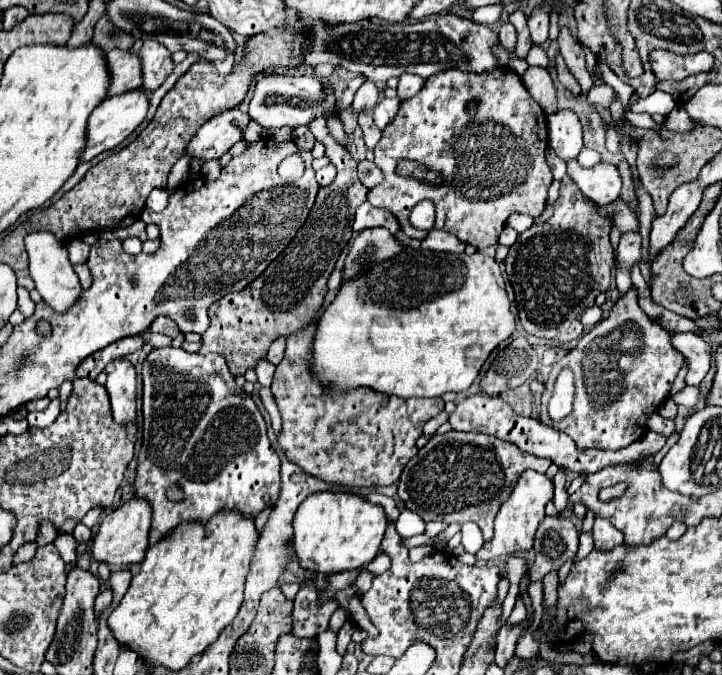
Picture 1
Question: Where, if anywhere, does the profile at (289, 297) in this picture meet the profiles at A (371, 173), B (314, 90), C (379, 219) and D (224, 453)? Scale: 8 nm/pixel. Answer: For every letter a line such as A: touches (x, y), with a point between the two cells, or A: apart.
A: touches (359, 178)
B: touches (315, 118)
C: touches (354, 215)
D: touches (216, 353)

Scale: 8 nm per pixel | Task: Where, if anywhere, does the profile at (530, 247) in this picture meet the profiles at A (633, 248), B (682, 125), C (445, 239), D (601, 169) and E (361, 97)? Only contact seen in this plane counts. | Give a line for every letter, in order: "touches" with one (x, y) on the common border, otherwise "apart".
A: touches (614, 258)
B: apart
C: apart
D: touches (582, 191)
E: apart

